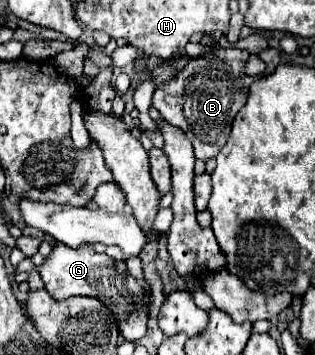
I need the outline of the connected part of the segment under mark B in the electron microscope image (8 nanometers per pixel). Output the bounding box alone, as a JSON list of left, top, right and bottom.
[152,47,258,161]

